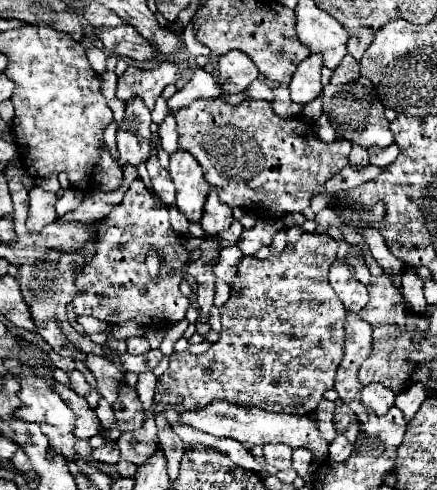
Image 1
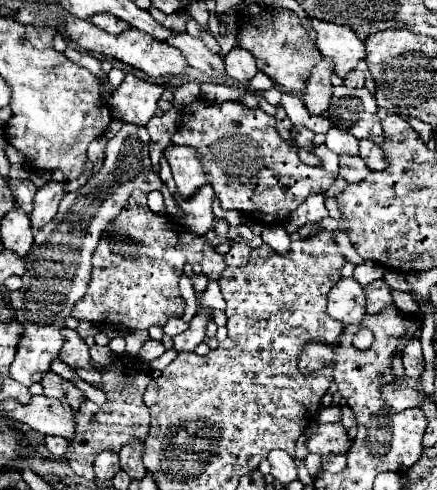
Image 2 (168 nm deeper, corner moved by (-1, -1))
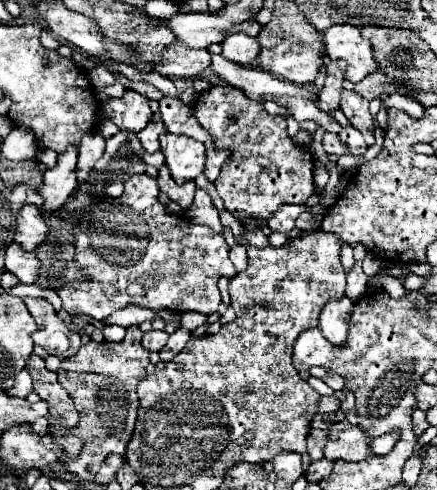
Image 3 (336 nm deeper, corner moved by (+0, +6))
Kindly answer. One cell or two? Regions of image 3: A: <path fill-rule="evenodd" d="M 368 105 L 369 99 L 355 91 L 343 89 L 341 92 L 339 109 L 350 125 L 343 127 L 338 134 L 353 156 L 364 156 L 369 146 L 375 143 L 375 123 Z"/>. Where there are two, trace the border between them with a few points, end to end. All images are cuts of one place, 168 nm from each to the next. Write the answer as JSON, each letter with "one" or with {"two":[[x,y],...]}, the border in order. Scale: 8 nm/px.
{"A":{"two":[[350,125],[361,133],[364,142],[368,146]]}}

